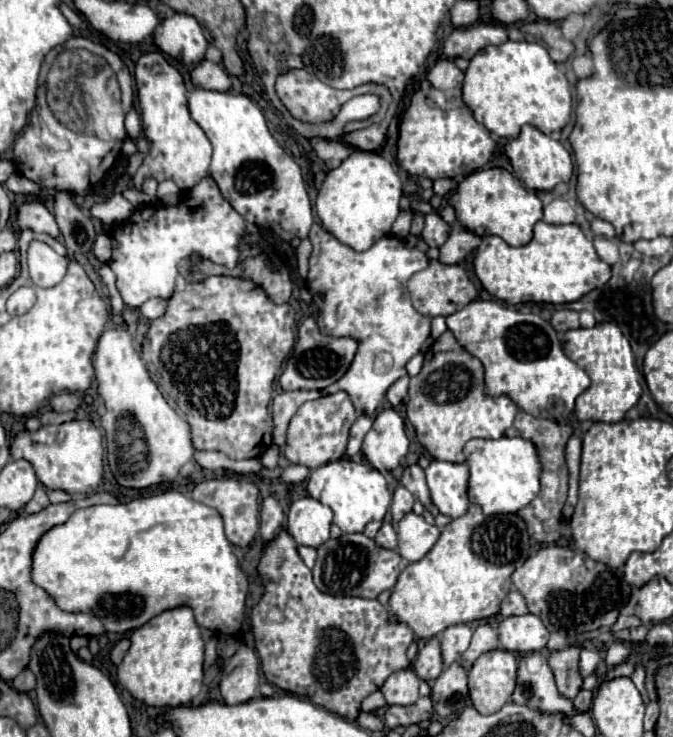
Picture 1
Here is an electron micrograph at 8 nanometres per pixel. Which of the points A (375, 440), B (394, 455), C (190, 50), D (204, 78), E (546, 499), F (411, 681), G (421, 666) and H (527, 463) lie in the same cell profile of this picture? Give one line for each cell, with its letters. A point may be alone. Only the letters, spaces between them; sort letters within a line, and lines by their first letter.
A B
C
D
E
F
G
H

